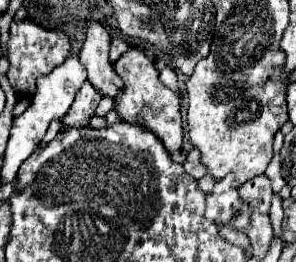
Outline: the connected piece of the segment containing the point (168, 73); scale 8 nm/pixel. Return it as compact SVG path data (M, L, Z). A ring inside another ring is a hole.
M165 67L160 71L160 80L177 95L180 95L178 74L172 67Z

